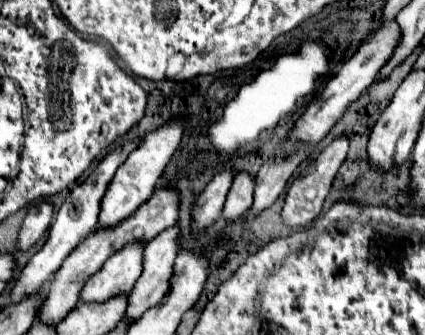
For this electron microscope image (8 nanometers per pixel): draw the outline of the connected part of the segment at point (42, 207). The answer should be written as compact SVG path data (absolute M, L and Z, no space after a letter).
M39 202L35 206L29 208L23 228L19 232L19 248L21 250L29 250L41 236L43 232L49 228L53 218L53 204L51 202Z

